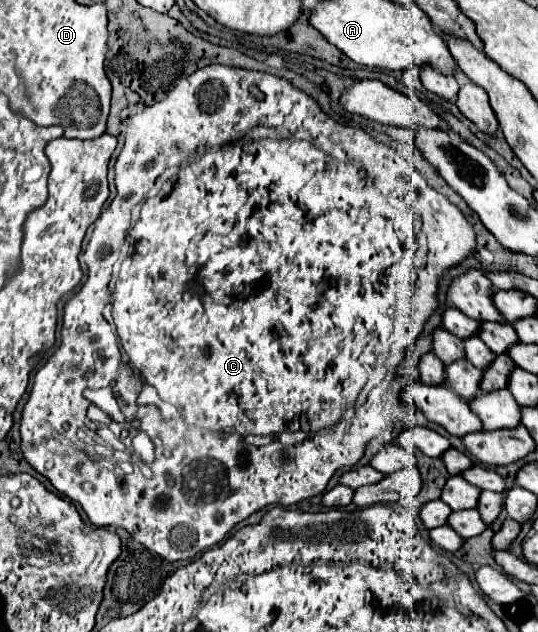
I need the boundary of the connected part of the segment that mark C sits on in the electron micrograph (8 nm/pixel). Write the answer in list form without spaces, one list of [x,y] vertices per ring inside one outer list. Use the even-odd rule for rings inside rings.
[[[210,64],[210,66],[204,66],[204,68],[196,70],[192,76],[180,80],[172,88],[172,92],[166,94],[166,98],[162,102],[144,108],[140,114],[136,114],[130,120],[128,134],[126,134],[126,144],[124,144],[122,152],[116,158],[114,170],[116,170],[118,194],[110,202],[110,206],[104,208],[102,214],[98,216],[98,220],[94,222],[92,238],[90,238],[90,242],[84,250],[84,262],[88,266],[88,280],[80,288],[80,292],[76,292],[66,302],[66,306],[64,306],[64,324],[62,324],[62,344],[50,356],[50,360],[38,370],[38,374],[34,378],[34,388],[30,392],[28,402],[24,404],[24,410],[22,410],[22,424],[20,424],[22,452],[24,452],[24,458],[30,462],[30,466],[36,472],[40,472],[42,476],[46,476],[58,492],[62,492],[64,496],[68,496],[70,500],[74,500],[82,506],[82,510],[86,512],[88,520],[94,526],[114,526],[114,528],[122,526],[130,532],[130,536],[136,542],[140,542],[148,550],[154,550],[162,558],[166,558],[170,562],[188,560],[188,558],[194,558],[196,554],[204,552],[206,548],[222,542],[226,538],[226,534],[238,522],[242,522],[252,512],[258,512],[268,504],[290,506],[298,500],[306,500],[310,496],[322,494],[328,480],[332,478],[332,474],[338,468],[354,466],[362,458],[366,442],[370,438],[378,436],[386,428],[386,420],[382,418],[382,414],[378,414],[378,408],[372,406],[374,396],[369,396],[369,394],[373,388],[381,385],[386,377],[387,369],[384,363],[387,356],[389,356],[391,342],[394,341],[392,339],[394,336],[394,334],[392,335],[392,312],[394,312],[392,306],[396,304],[396,294],[404,302],[410,302],[410,298],[414,294],[410,306],[414,304],[412,308],[418,310],[418,324],[422,324],[428,316],[424,310],[426,308],[434,310],[438,306],[436,304],[436,282],[438,282],[438,278],[442,276],[442,272],[446,268],[462,262],[468,254],[472,254],[474,248],[476,248],[476,240],[474,240],[474,230],[466,222],[462,212],[452,202],[448,202],[448,198],[444,198],[442,194],[432,190],[426,184],[426,180],[416,172],[416,168],[412,164],[408,164],[396,150],[372,140],[362,128],[348,128],[348,126],[336,124],[332,118],[328,118],[320,110],[320,106],[308,94],[294,88],[288,80],[266,74],[266,72],[254,72],[254,70],[244,70],[244,68],[228,68],[228,66],[220,66],[220,64]],[[256,128],[284,128],[292,136],[298,134],[298,132],[306,132],[314,144],[310,144],[306,140],[295,140],[291,137],[264,138],[260,141],[248,140],[250,132],[254,132]],[[132,186],[144,186],[146,188],[148,196],[146,196],[144,202],[142,202],[142,192],[140,192],[140,200],[136,200],[138,196],[132,190]],[[136,202],[142,202],[140,218],[138,218],[136,226],[130,230],[130,252],[128,252],[126,260],[122,262],[122,268],[118,272],[118,280],[114,284],[114,292],[110,292],[108,282],[112,278],[112,266],[120,258],[120,248],[126,240],[126,232],[128,232],[128,226],[130,226],[130,210],[136,206]],[[418,216],[420,216],[420,228],[426,234],[426,242],[428,242],[424,262],[426,262],[426,268],[432,266],[432,274],[430,272],[414,274],[416,234],[418,234],[416,232],[416,220],[418,220]],[[110,296],[112,296],[112,316],[114,316],[116,332],[122,340],[122,346],[124,346],[126,354],[130,356],[130,366],[136,368],[146,378],[146,382],[152,384],[158,390],[160,396],[148,384],[144,384],[142,390],[140,390],[142,382],[138,378],[138,372],[132,370],[128,364],[122,364],[116,334],[114,334],[112,326],[102,316],[104,302],[108,302]],[[102,386],[112,388],[114,398],[120,402],[120,410],[122,410],[124,418],[134,418],[134,422],[140,421],[142,430],[136,430],[136,434],[132,438],[132,447],[141,459],[146,461],[146,464],[152,463],[152,466],[150,466],[152,476],[144,476],[140,470],[134,470],[132,474],[124,474],[122,480],[116,480],[116,472],[106,470],[102,460],[92,460],[84,450],[80,450],[78,446],[68,442],[58,432],[60,430],[58,426],[75,426],[75,433],[76,430],[84,428],[86,422],[88,422],[86,414],[88,414],[88,406],[90,405],[90,401],[84,398],[84,390],[96,390],[96,388],[102,388]],[[136,398],[138,398],[140,404],[158,406],[160,412],[158,419],[154,415],[149,418],[142,415],[146,414],[150,408],[140,406],[136,402]],[[203,428],[222,430],[222,432],[238,432],[238,434],[244,434],[244,436],[248,436],[248,434],[278,434],[282,430],[306,430],[306,432],[320,430],[320,434],[312,434],[308,440],[292,444],[292,446],[282,446],[278,440],[272,440],[270,444],[256,446],[252,442],[246,442],[242,436],[234,436],[234,434],[230,434],[230,436],[228,434],[202,436]],[[156,440],[161,441],[160,448],[156,448],[159,447],[158,444],[153,443]]]

